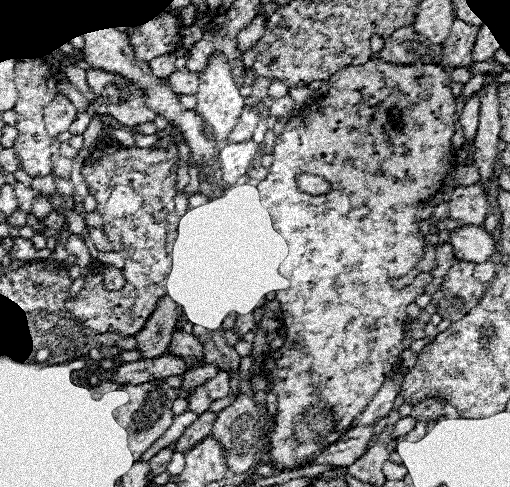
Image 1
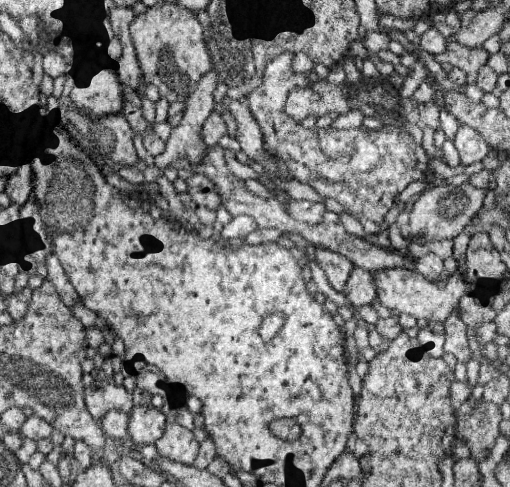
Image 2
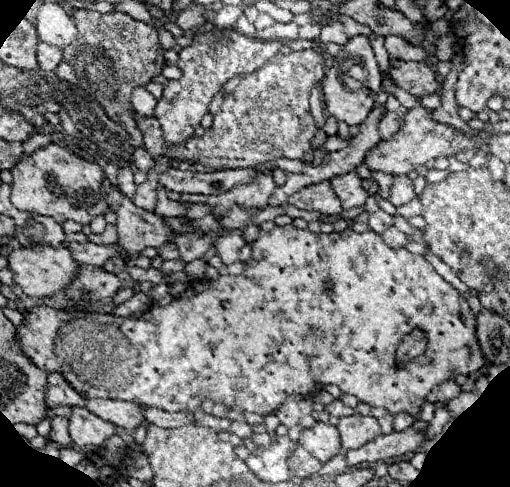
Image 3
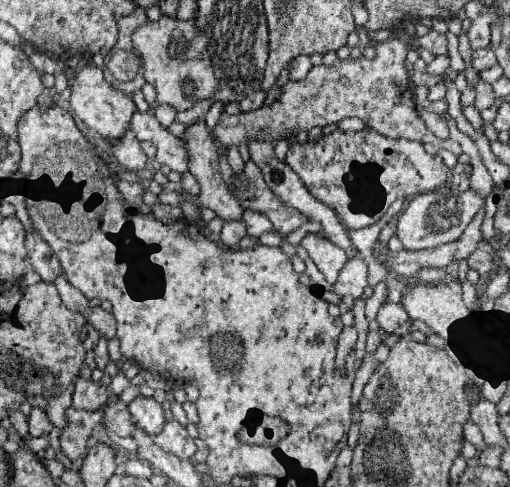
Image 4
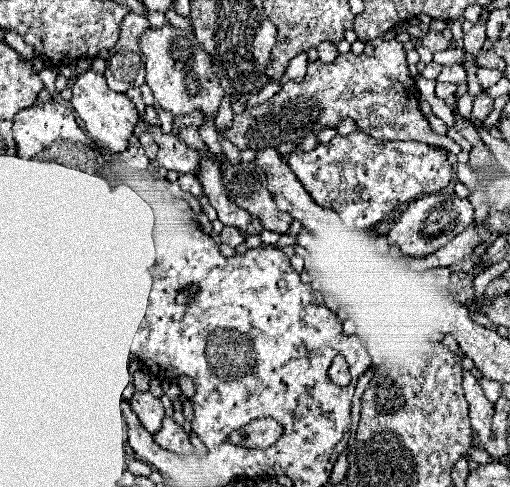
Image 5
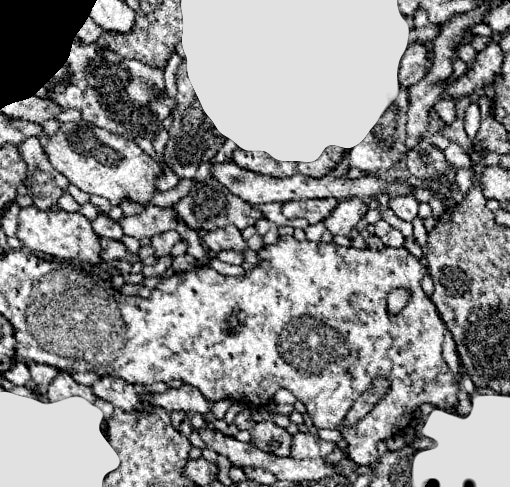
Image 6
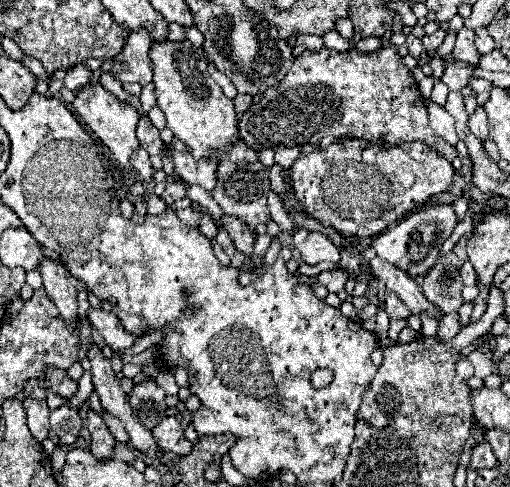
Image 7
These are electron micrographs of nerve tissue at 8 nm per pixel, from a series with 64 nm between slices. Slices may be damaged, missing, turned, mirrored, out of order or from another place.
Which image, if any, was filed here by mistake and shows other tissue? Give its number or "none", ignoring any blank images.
none

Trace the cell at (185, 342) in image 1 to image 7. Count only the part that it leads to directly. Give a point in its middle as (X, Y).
(372, 96)

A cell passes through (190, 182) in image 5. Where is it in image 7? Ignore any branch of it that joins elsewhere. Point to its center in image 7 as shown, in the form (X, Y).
(177, 190)

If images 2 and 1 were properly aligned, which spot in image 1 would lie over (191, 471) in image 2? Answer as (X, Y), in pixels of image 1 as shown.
(483, 181)

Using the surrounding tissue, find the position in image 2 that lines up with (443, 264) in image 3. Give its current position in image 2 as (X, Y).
(360, 401)

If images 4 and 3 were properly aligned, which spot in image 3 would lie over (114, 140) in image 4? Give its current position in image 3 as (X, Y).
(85, 285)

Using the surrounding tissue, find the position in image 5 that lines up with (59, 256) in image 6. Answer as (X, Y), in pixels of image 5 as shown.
(93, 132)

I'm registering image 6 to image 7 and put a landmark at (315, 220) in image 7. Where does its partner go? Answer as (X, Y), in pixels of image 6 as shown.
(288, 188)

